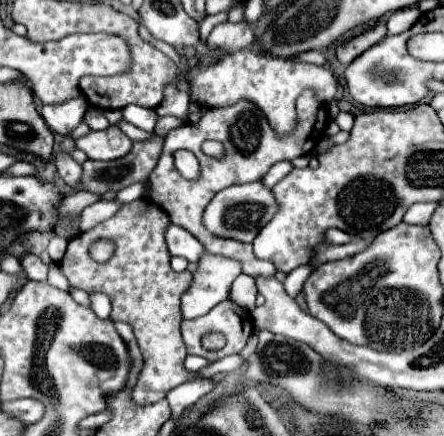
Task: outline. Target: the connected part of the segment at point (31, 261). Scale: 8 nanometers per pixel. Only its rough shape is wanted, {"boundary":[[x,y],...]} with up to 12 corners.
{"boundary":[[23,255],[29,279],[47,281],[47,265],[39,257]]}

